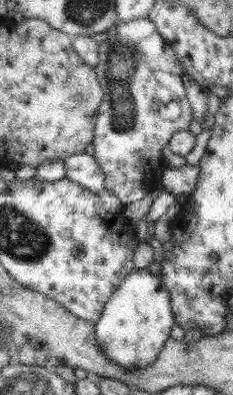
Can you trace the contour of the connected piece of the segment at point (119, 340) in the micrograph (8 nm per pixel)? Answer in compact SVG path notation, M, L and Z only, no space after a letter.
M132 268L96 321L97 345L108 360L126 370L148 367L156 361L164 343L170 338L170 329L175 322L171 306L170 293L153 270L150 273L149 268Z

